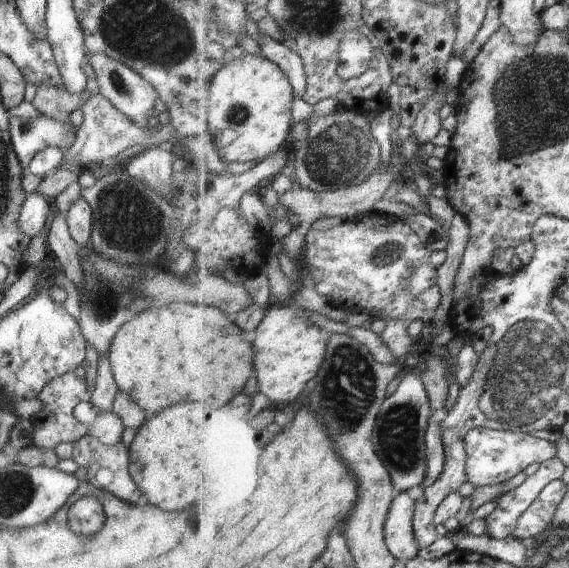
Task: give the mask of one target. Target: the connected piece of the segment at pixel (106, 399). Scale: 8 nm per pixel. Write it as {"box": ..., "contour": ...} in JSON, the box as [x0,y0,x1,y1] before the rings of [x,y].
{"box":[90,352,117,411],"contour":[[[104,352],[97,359],[95,385],[91,391],[90,403],[100,411],[110,410],[117,390],[111,372],[109,355]]]}

